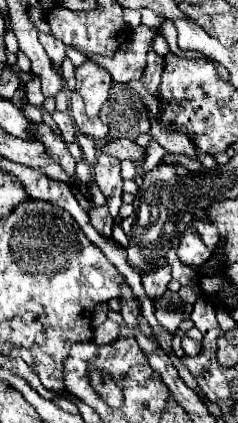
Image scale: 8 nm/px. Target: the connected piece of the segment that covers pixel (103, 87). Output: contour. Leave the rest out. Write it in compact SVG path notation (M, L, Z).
M86 60L82 66L76 68L76 80L78 80L76 90L82 94L84 104L86 104L86 116L96 118L98 110L108 98L112 76L98 62Z

